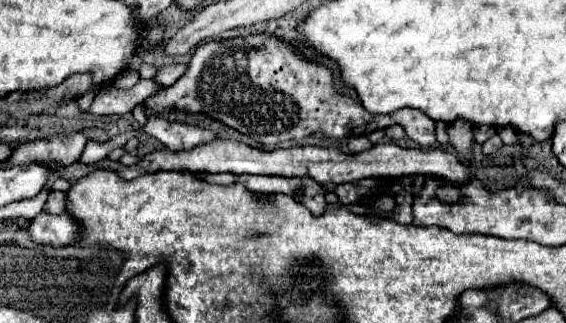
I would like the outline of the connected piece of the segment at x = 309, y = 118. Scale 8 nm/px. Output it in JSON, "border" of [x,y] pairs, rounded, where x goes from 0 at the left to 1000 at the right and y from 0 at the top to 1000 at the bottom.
{"border":[[[479,99],[440,105],[433,118],[373,124],[373,130],[355,136],[345,155],[323,241],[316,241],[306,266],[292,272],[288,285],[263,297],[256,310],[256,322],[267,341],[274,334],[274,347],[284,347],[292,334],[302,341],[309,328],[320,341],[330,341],[330,347],[359,347],[359,353],[376,359],[376,365],[390,372],[394,384],[422,402],[426,415],[443,421],[447,433],[454,433],[458,446],[468,446],[468,452],[496,446],[507,433],[532,433],[557,409],[567,409],[581,427],[645,421],[652,409],[663,409],[663,402],[673,402],[673,396],[684,396],[694,384],[712,390],[719,421],[751,458],[769,440],[769,378],[751,347],[733,341],[733,334],[708,334],[691,353],[648,347],[638,316],[595,285],[595,272],[588,260],[588,223],[578,204],[571,204],[557,186],[546,186],[514,130],[493,118]]]}

